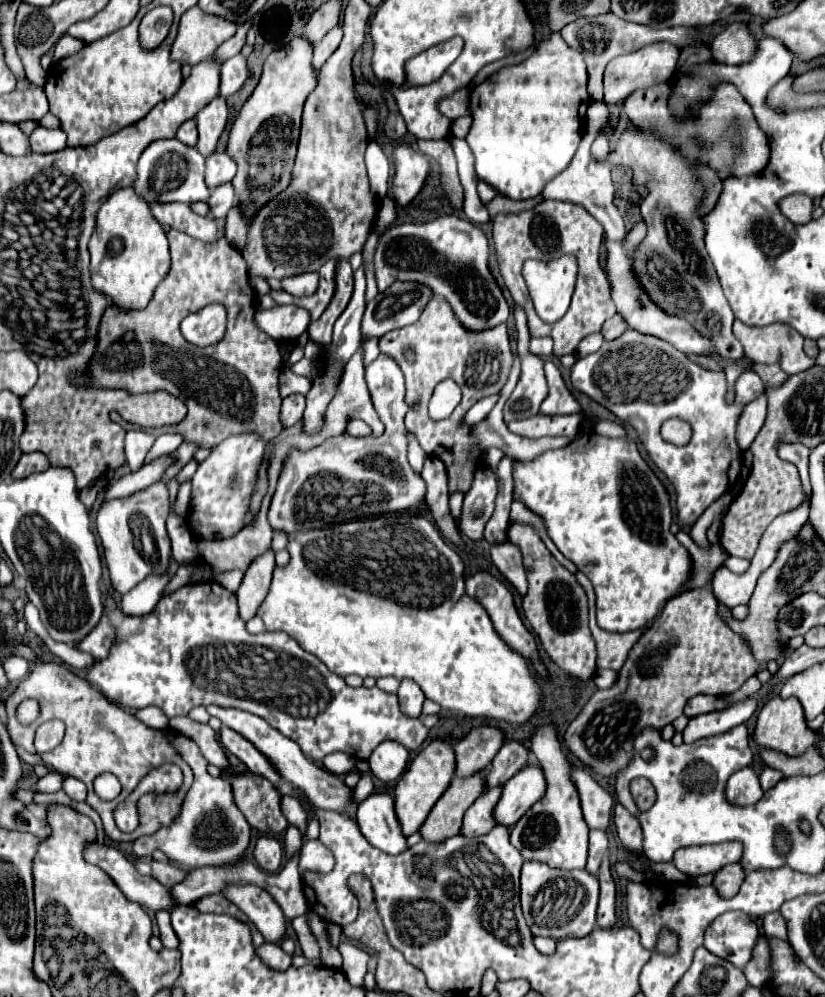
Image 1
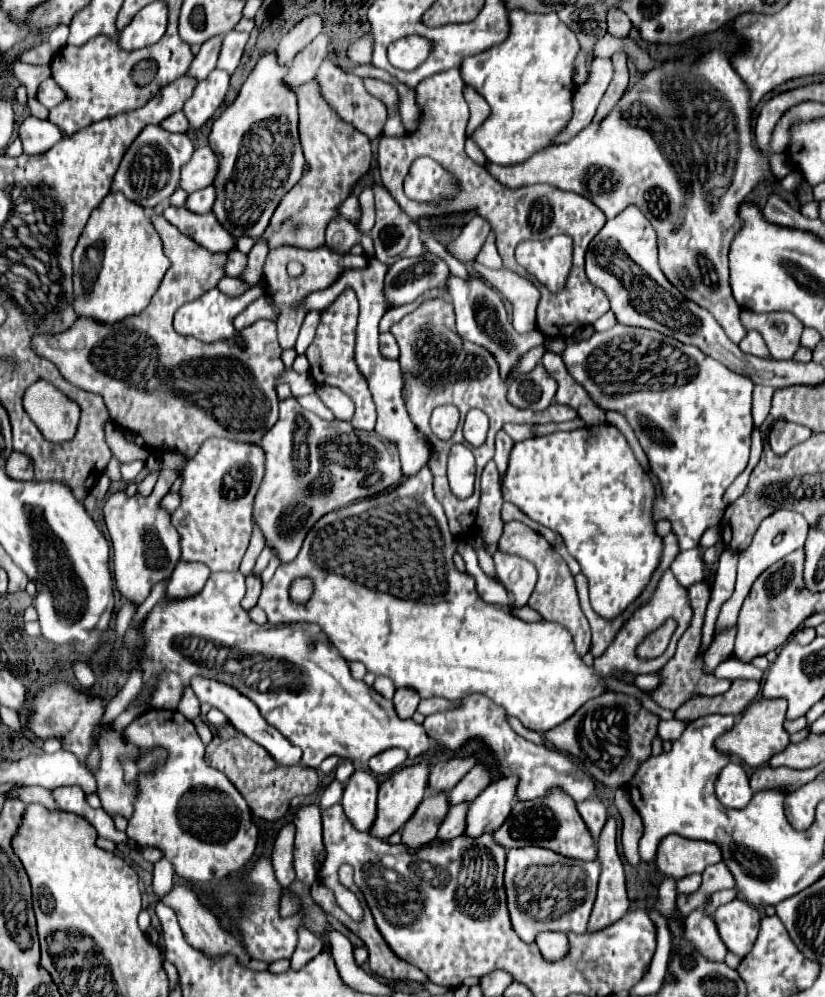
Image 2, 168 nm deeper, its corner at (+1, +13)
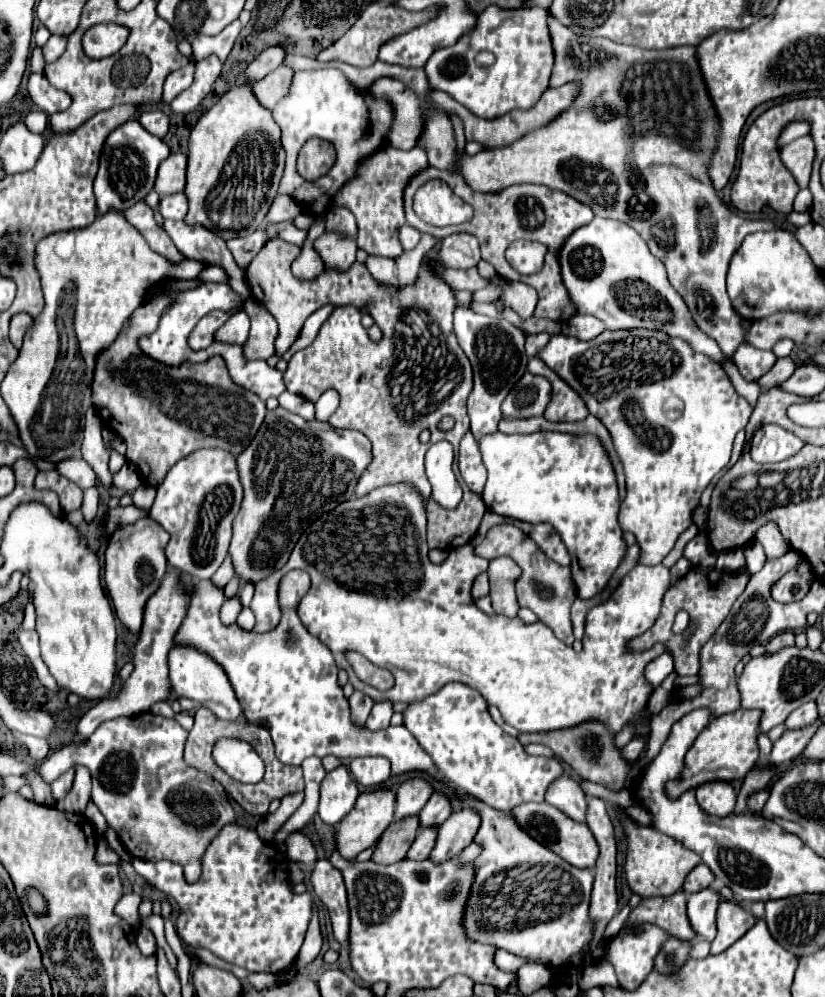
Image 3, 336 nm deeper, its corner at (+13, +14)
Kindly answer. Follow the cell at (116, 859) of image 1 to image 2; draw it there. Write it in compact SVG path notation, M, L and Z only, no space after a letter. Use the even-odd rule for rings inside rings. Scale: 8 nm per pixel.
M176 885L176 887L172 887L170 895L164 897L164 903L170 905L170 907L176 911L178 921L180 921L180 929L182 929L186 941L190 941L190 945L194 945L194 949L202 949L202 951L210 953L210 957L222 957L222 955L230 953L230 955L238 957L238 963L240 963L240 965L246 965L248 969L254 969L254 971L264 971L264 969L268 967L268 963L264 963L264 961L256 961L256 959L246 957L246 951L238 945L240 941L234 939L232 935L228 935L224 929L220 929L216 917L214 917L204 905L200 905L196 893L194 893L190 887L186 887L186 885Z

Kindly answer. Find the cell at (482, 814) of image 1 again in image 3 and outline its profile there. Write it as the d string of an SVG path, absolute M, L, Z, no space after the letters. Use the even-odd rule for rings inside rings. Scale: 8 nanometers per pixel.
M430 826L430 828L422 828L412 844L412 848L408 850L408 858L414 858L414 860L424 860L430 856L432 848L434 848L434 842L438 838L438 826Z

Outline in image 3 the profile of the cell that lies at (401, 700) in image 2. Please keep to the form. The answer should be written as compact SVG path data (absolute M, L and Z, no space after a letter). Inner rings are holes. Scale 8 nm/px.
M382 700L382 702L376 702L368 720L366 720L366 726L370 730L382 730L382 728L388 728L390 726L390 718L394 714L394 704L390 700Z

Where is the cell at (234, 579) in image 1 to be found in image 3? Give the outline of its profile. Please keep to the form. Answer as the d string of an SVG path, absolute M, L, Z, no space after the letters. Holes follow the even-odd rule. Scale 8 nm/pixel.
M202 448L174 464L158 486L148 514L170 534L166 546L168 566L190 574L194 580L212 578L228 556L232 522L240 510L242 494L236 456L222 448Z

